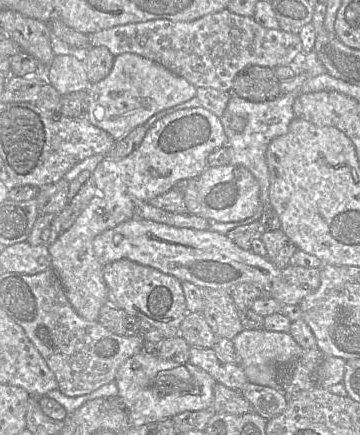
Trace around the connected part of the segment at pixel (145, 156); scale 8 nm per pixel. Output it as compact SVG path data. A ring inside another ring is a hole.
M203 107L186 108L175 111L159 119L147 131L140 146L129 155L111 159L105 158L92 172L95 183L95 195L81 210L74 223L48 246L51 267L58 275L65 294L79 316L88 321L98 321L99 311L107 302L107 285L103 277L103 266L93 250L94 238L123 221L135 217L137 206L170 190L181 179L198 178L207 168L207 157L215 149L225 146L227 136L218 116Z

